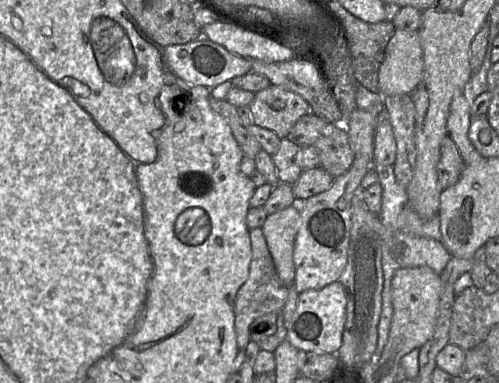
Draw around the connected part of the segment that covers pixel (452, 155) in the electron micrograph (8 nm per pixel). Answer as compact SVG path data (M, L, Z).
M446 135L440 145L440 160L437 164L438 182L441 190L457 183L465 163L449 135Z

